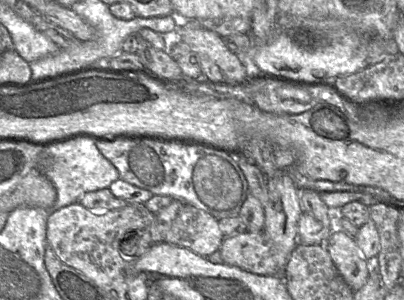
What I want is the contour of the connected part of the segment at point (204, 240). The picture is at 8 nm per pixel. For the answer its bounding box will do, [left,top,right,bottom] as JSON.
[165,204,224,257]

